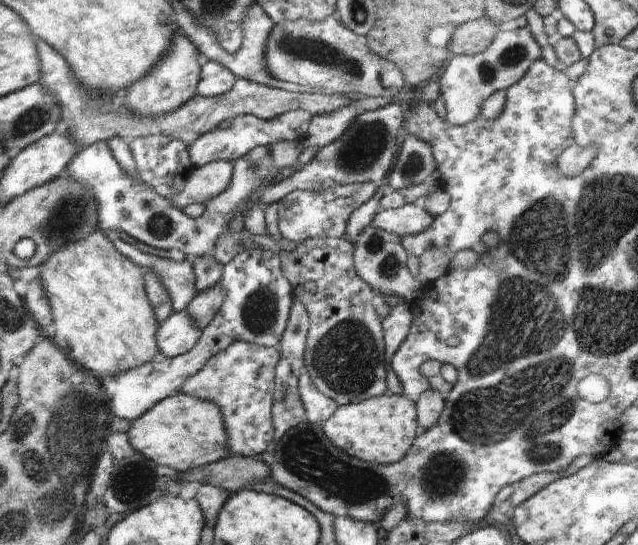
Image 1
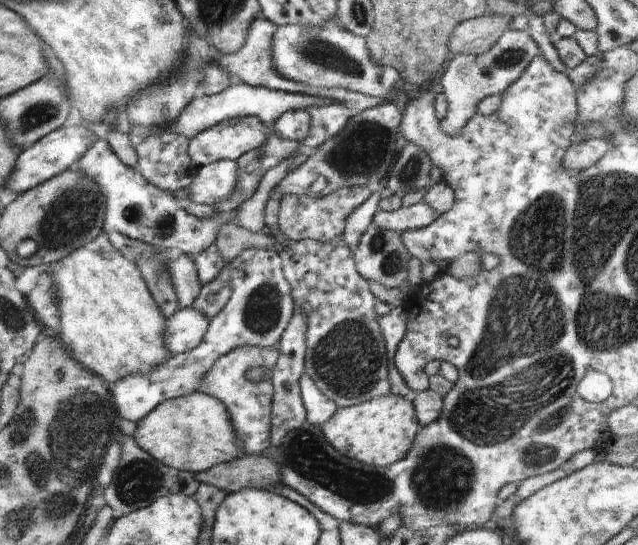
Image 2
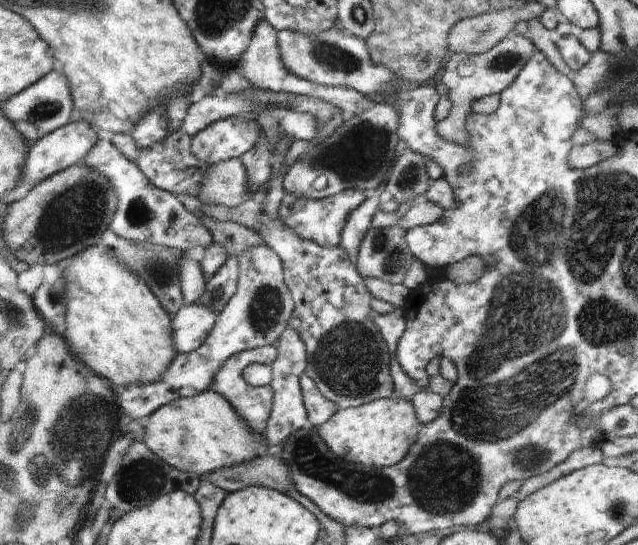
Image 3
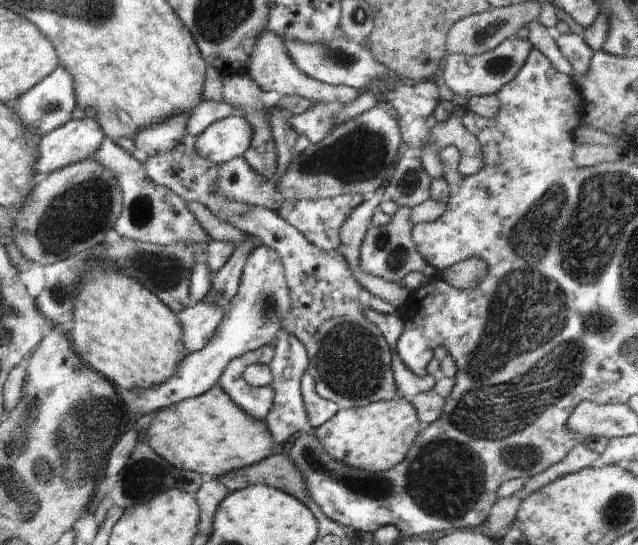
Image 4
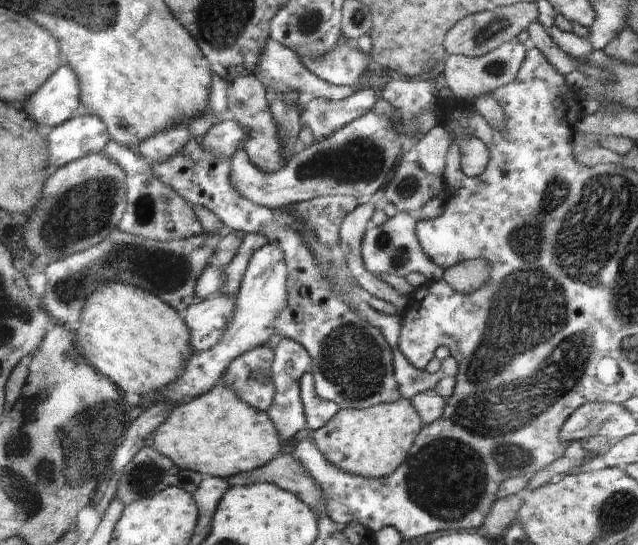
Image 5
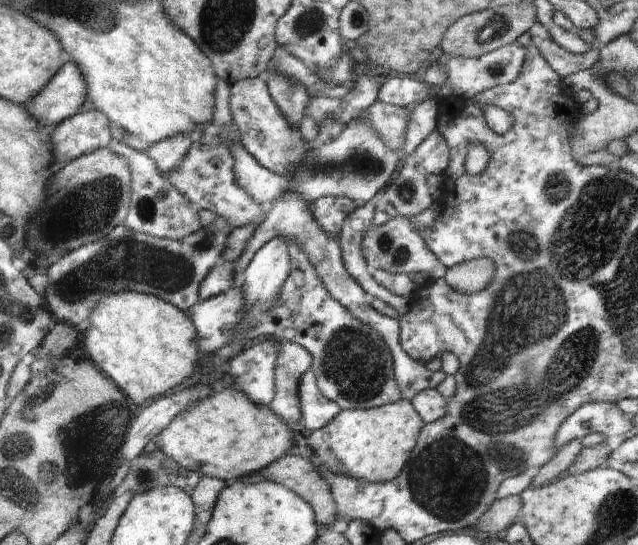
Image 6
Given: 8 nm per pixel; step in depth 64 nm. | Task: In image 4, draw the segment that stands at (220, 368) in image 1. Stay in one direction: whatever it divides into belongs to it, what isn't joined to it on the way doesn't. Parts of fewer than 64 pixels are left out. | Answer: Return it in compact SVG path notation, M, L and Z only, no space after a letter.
M274 344L269 346L261 346L256 350L247 352L242 356L233 358L224 369L222 376L219 378L218 385L222 387L222 390L228 394L228 396L240 407L245 410L245 413L252 415L254 418L264 420L265 416L270 412L273 405L273 398L275 395L275 390L270 384L263 387L250 386L244 378L242 378L242 372L246 370L247 366L255 364L269 364L272 362L272 357L274 356Z

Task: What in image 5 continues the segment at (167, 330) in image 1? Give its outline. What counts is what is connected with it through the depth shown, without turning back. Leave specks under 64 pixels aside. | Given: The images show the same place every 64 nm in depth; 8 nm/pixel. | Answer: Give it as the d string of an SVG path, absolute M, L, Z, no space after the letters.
M218 295L213 299L192 302L183 312L183 321L191 330L189 343L194 352L211 349L225 333L236 310L236 295Z

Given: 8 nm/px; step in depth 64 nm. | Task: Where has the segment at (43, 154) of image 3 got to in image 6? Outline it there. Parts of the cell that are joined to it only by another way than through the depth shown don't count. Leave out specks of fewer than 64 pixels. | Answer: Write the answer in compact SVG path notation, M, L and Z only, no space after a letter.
M88 109L64 119L51 134L52 174L79 156L108 148L112 138L109 118L103 112Z

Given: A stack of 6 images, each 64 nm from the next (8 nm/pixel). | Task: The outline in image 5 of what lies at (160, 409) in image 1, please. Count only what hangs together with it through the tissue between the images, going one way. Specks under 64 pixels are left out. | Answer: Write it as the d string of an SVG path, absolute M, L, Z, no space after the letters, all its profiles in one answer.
M222 381L204 394L174 406L152 439L152 447L181 469L223 479L263 467L282 455L280 448L286 444L267 411L253 409Z

